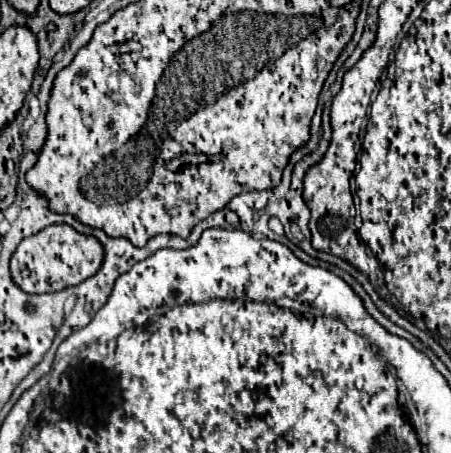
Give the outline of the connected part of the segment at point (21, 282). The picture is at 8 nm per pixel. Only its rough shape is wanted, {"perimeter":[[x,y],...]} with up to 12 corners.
{"perimeter":[[68,224],[18,244],[10,260],[26,294],[90,278],[104,248]]}

